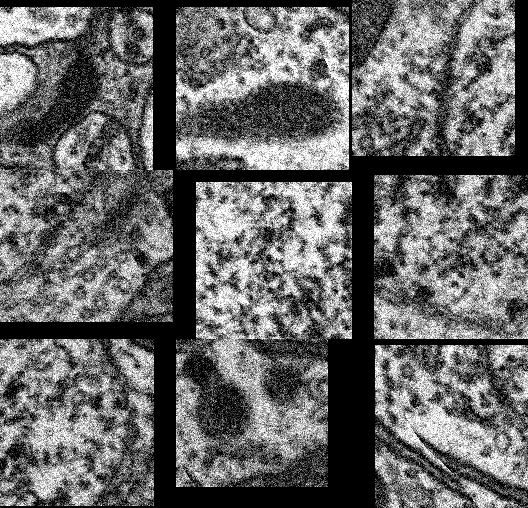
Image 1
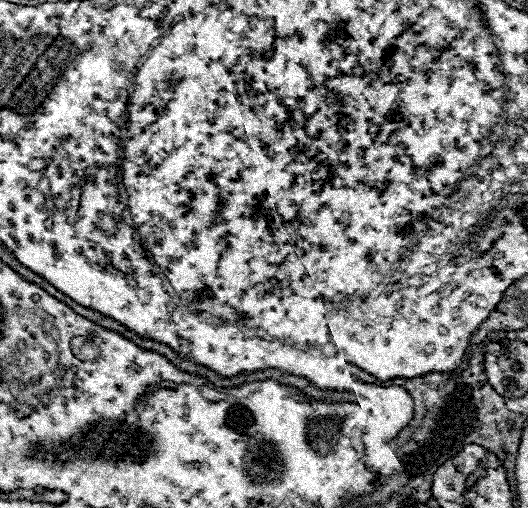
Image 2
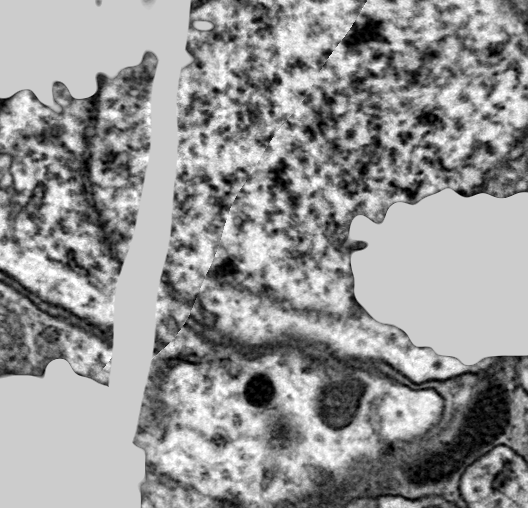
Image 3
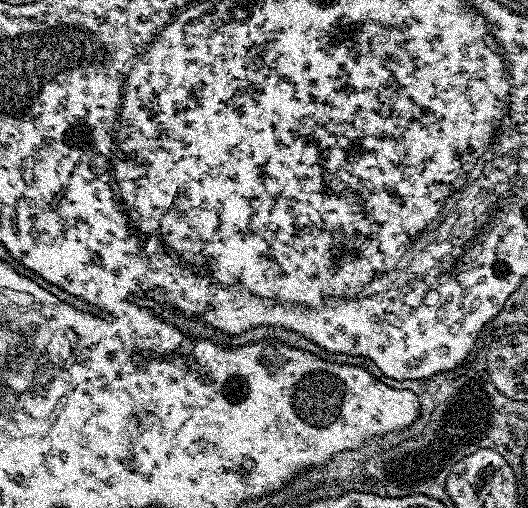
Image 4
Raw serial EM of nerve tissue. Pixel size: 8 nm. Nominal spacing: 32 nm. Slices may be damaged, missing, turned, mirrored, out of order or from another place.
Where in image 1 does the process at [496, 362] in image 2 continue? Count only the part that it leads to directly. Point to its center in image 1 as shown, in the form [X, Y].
[135, 36]

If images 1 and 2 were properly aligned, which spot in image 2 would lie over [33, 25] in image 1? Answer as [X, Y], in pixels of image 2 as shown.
[411, 357]

